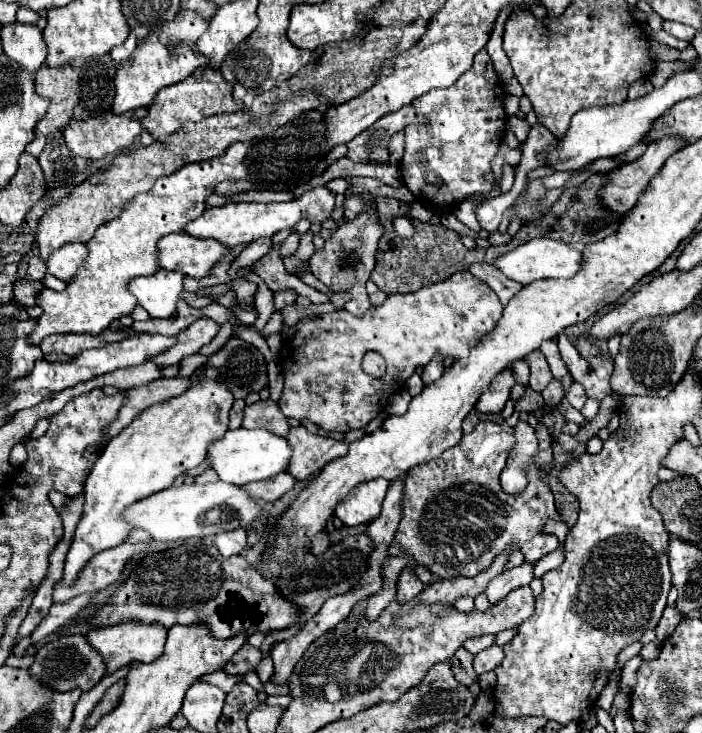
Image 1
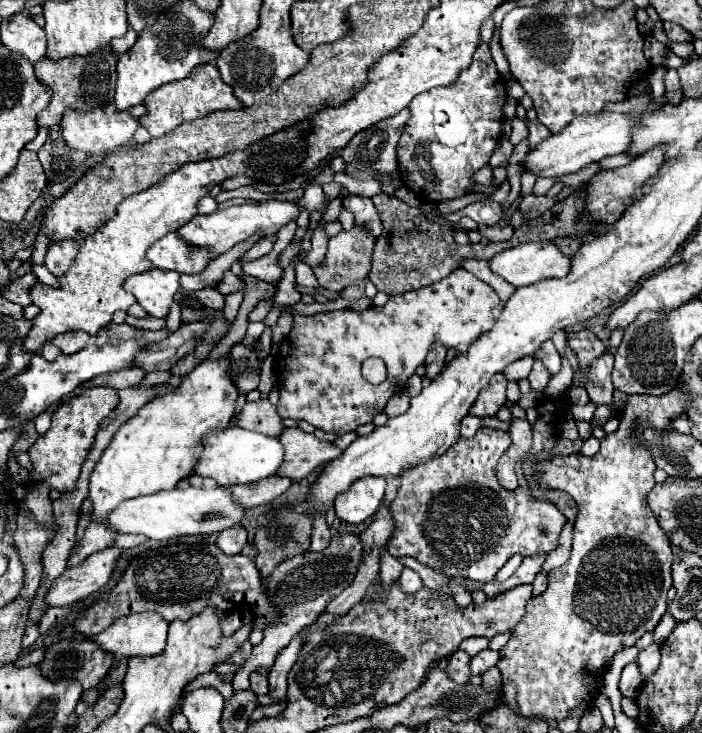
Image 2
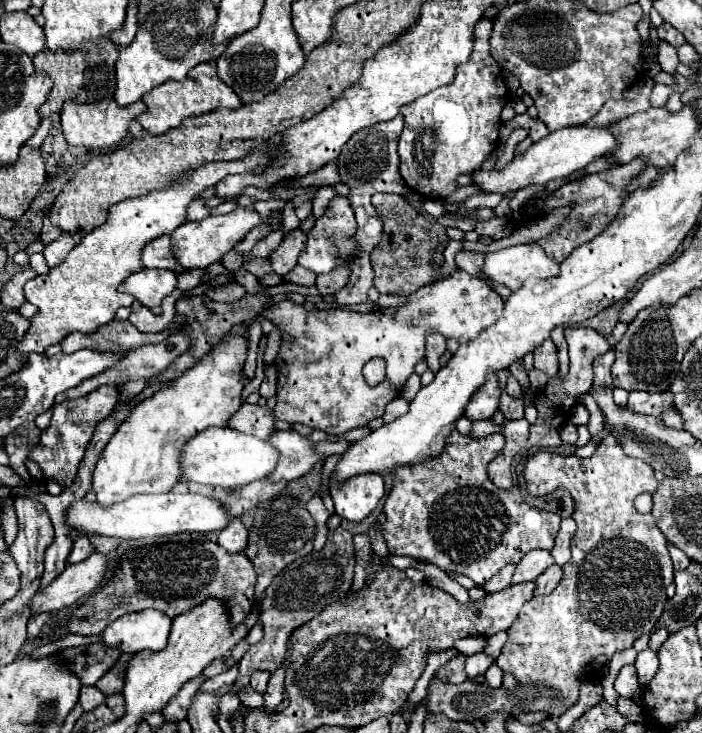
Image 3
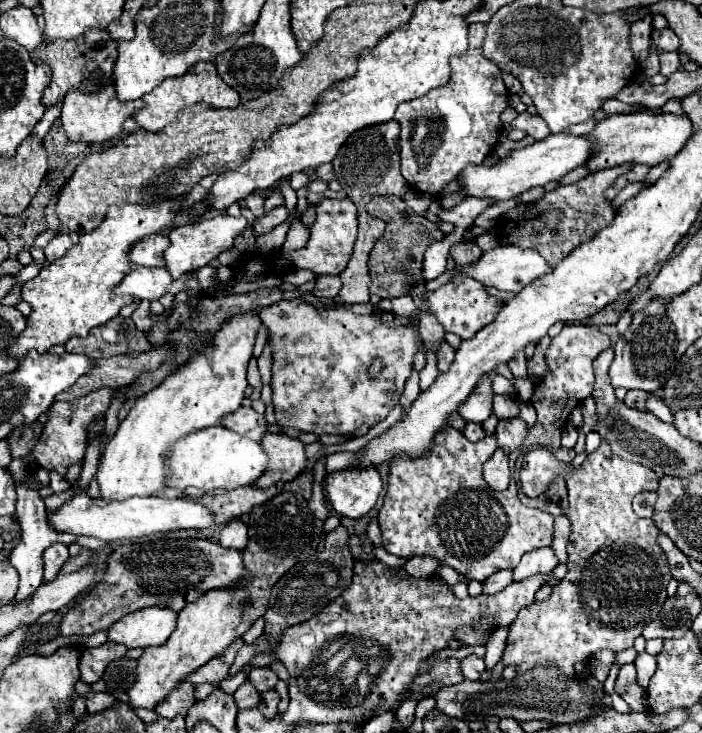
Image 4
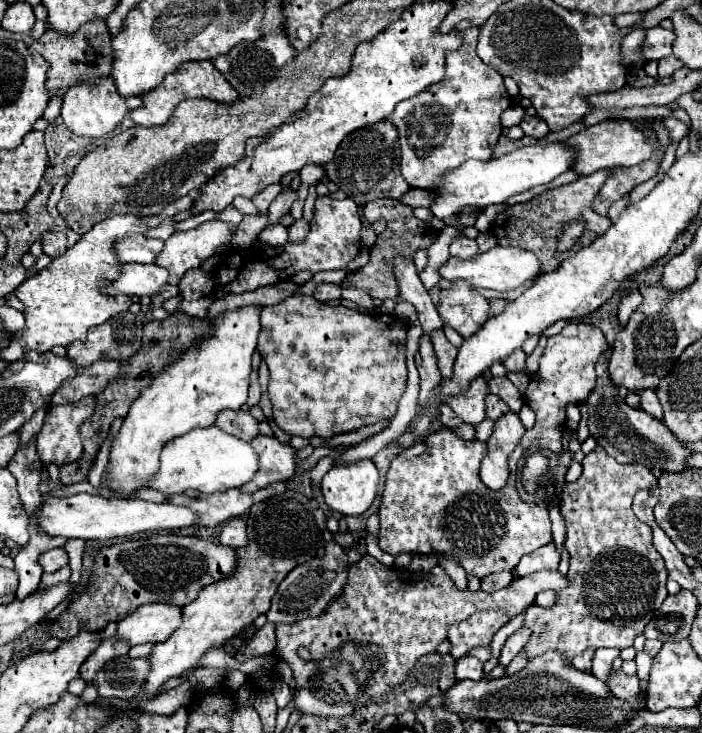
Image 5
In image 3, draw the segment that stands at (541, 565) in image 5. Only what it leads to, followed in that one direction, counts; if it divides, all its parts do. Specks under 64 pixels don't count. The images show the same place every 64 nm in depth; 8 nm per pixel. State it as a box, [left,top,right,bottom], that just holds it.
[512,550,554,584]

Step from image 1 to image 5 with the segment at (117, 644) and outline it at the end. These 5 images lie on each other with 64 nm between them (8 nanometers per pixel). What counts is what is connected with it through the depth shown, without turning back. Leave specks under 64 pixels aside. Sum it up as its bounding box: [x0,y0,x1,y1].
[118,606,182,646]

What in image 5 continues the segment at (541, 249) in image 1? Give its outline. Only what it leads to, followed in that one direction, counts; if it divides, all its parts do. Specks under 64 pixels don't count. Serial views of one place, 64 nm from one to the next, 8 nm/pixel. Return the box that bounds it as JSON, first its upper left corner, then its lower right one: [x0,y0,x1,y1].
[438,246,540,292]

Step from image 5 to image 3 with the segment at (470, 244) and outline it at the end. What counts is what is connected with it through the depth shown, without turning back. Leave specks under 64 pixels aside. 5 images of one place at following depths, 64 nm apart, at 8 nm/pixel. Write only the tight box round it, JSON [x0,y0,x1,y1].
[456,250,484,274]

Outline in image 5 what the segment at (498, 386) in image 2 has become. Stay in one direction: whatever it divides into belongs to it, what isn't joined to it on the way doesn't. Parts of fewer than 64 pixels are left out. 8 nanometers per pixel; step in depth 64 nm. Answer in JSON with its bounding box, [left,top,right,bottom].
[444,376,488,426]

